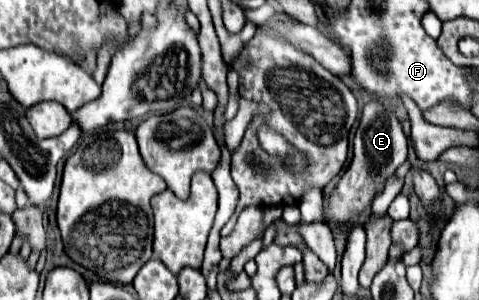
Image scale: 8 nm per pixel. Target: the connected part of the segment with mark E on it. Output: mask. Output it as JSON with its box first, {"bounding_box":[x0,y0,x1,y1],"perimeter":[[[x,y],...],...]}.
{"bounding_box":[323,98,407,222],"perimeter":[[[375,98],[363,106],[363,114],[353,138],[353,148],[355,150],[351,164],[347,166],[339,184],[331,192],[327,214],[323,216],[325,222],[329,218],[333,222],[353,222],[357,214],[361,214],[365,208],[369,210],[375,194],[383,188],[385,180],[407,158],[407,136],[403,134],[403,128],[389,104]]]}

